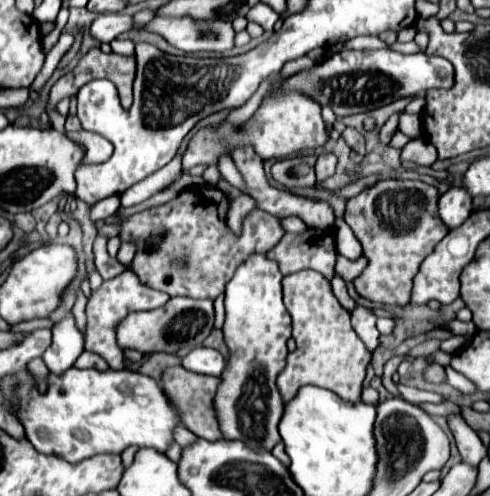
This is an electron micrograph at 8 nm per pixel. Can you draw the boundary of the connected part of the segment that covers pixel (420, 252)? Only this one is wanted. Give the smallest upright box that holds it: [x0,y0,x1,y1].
[344,179,446,305]

